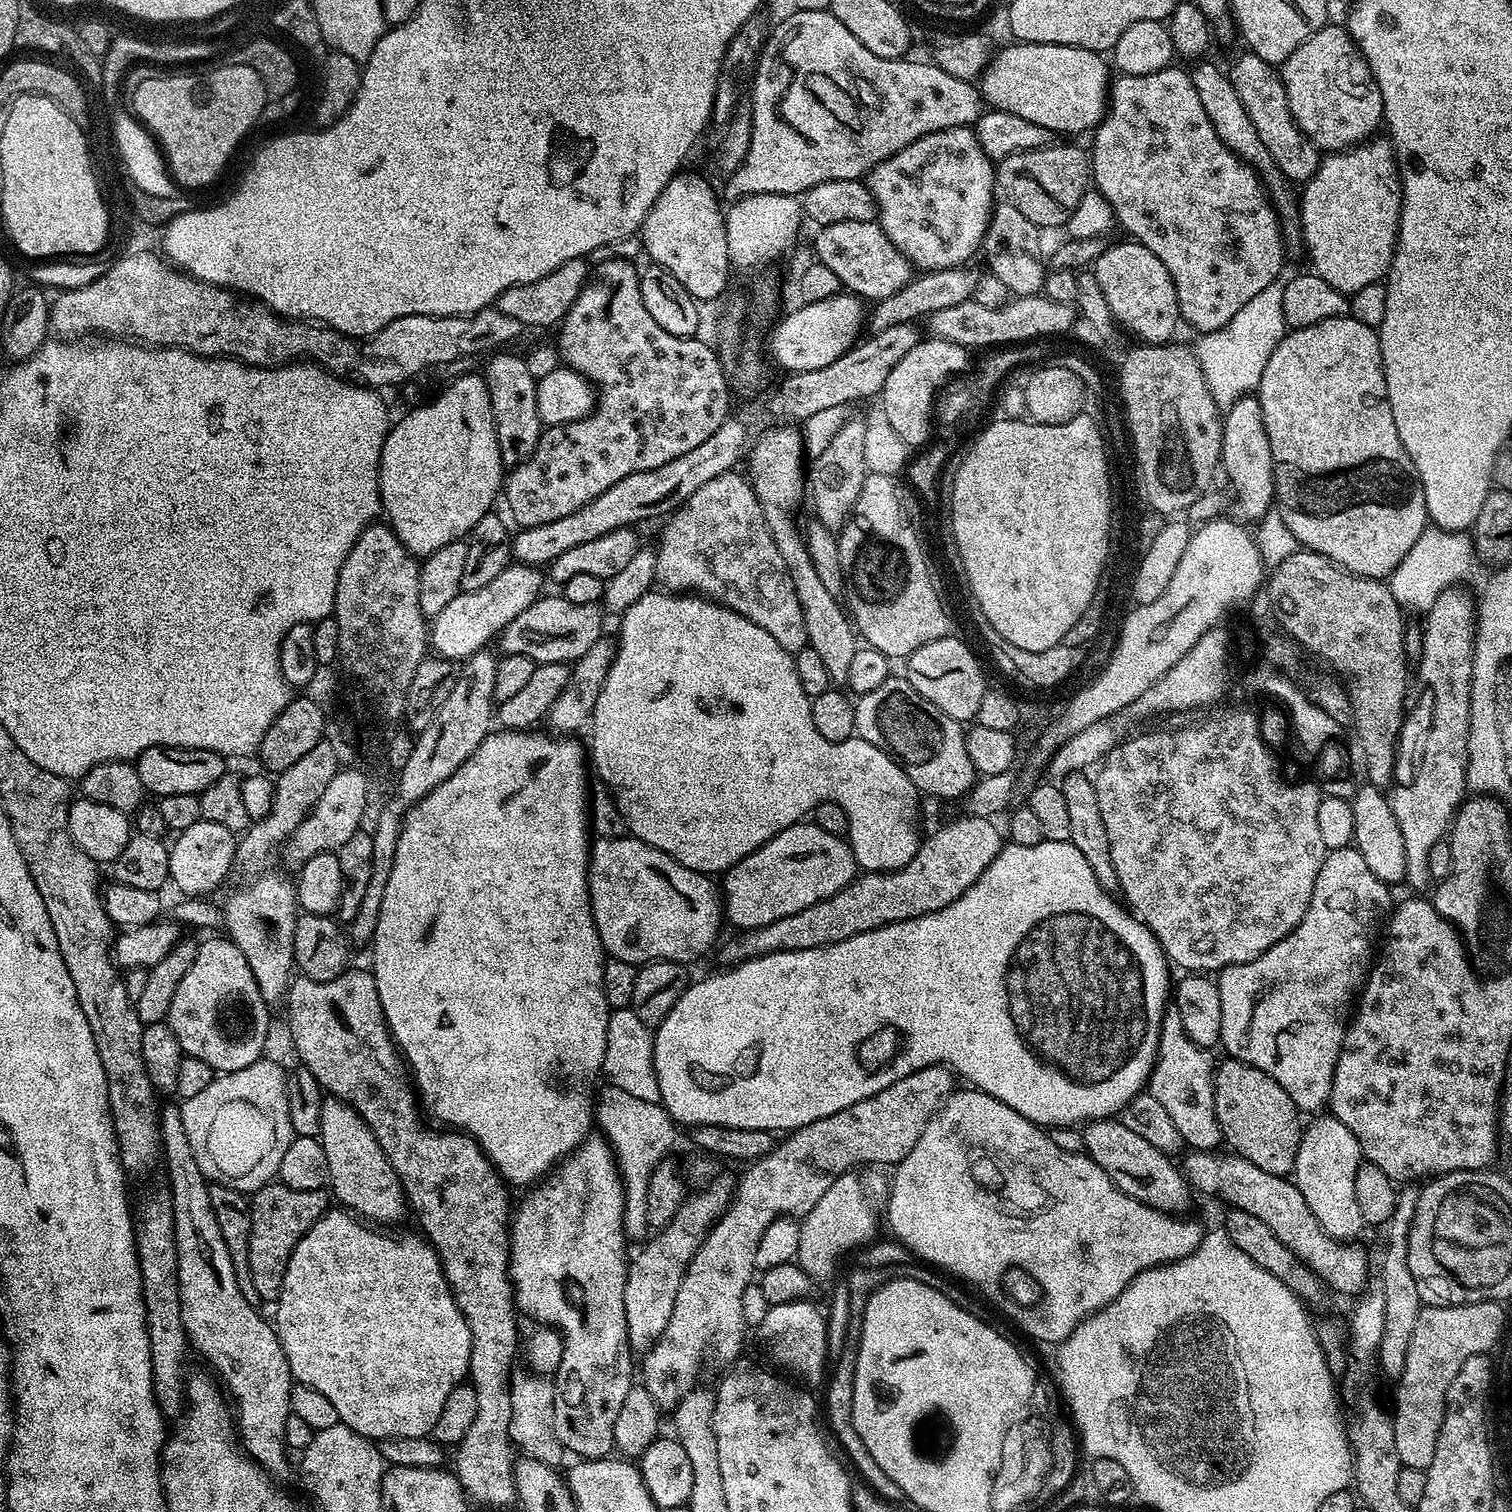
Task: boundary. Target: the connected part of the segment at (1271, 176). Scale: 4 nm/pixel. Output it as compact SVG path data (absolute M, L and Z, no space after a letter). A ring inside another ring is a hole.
M1204 58L1195 65L1196 69L1191 69L1190 75L1194 82L1194 90L1198 90L1198 98L1202 101L1202 106L1206 106L1206 114L1210 117L1210 122L1214 122L1214 130L1218 134L1218 138L1222 138L1222 142L1230 151L1236 153L1241 160L1247 160L1264 181L1264 187L1281 219L1285 237L1299 237L1301 235L1299 223L1296 219L1298 216L1298 196L1292 193L1289 181L1284 179L1284 175L1276 168L1274 158L1270 158L1270 150L1266 150L1266 146L1262 146L1262 138L1258 138L1258 130L1254 130L1254 122L1250 122L1250 114L1246 114L1246 106L1242 106L1242 98L1238 98L1238 90L1234 90L1234 86L1230 82L1227 71L1223 67L1219 68L1216 64L1211 64L1211 59Z

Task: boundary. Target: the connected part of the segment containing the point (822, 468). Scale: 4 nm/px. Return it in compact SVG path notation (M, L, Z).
M845 419L834 438L827 443L826 450L811 461L806 472L806 492L812 496L814 518L822 522L822 526L833 530L844 527L852 512L854 502L858 502L858 494L862 494L862 482L868 477L865 461L865 435L867 426L863 419Z

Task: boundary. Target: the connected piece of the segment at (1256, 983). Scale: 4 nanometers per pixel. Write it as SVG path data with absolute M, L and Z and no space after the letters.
M1349 846L1347 848L1331 849L1328 855L1324 857L1322 870L1318 870L1318 882L1314 882L1314 894L1310 898L1310 906L1306 906L1306 914L1302 914L1302 922L1298 922L1295 930L1286 938L1282 938L1282 942L1270 946L1270 950L1266 950L1266 954L1262 954L1245 964L1226 966L1220 969L1215 977L1216 985L1218 986L1218 998L1222 998L1222 1034L1220 1035L1220 1044L1222 1048L1228 1051L1225 1053L1233 1060L1241 1060L1266 1074L1270 1074L1270 1078L1274 1078L1274 1082L1278 1082L1278 1086L1282 1086L1282 1090L1286 1090L1286 1094L1290 1094L1290 1098L1296 1100L1296 1106L1301 1113L1319 1113L1323 1109L1320 1107L1323 1104L1325 1107L1332 1099L1334 1070L1338 1066L1340 1052L1344 1049L1344 1034L1350 1023L1350 1013L1353 1011L1354 1001L1357 999L1358 993L1363 989L1365 979L1370 971L1370 961L1374 956L1374 945L1378 940L1376 927L1379 924L1381 927L1385 923L1386 917L1394 904L1394 899L1392 900L1392 896L1388 892L1391 892L1389 885L1382 883L1370 870L1370 866L1366 866L1366 861L1362 859L1362 854L1356 847Z

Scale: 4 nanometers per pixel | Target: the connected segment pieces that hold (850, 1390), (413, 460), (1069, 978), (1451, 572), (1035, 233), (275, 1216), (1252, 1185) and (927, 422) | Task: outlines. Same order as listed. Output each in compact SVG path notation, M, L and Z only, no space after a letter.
M852 1338L844 1344L844 1349L840 1352L840 1357L835 1360L830 1368L830 1375L827 1377L828 1393L822 1400L822 1408L828 1411L828 1424L832 1427L832 1432L836 1435L838 1443L844 1447L844 1452L848 1455L847 1463L860 1471L860 1476L865 1485L871 1488L877 1496L897 1505L905 1503L902 1490L898 1490L898 1485L888 1477L883 1470L878 1467L878 1462L874 1462L874 1457L870 1455L870 1450L866 1450L862 1438L858 1438L858 1430L854 1430L854 1370L856 1369L856 1351L860 1349L859 1339Z
M483 375L456 376L453 381L453 384L445 392L437 394L436 400L422 405L421 408L414 409L413 412L406 413L397 424L395 421L389 427L386 442L382 446L382 458L380 459L380 503L382 512L385 517L388 515L386 517L387 523L390 525L393 534L402 542L402 546L406 546L406 550L410 550L412 555L417 558L434 554L434 550L442 550L442 546L446 546L455 540L465 539L471 533L472 528L478 526L478 522L482 522L482 518L493 511L492 503L495 502L496 496L498 500L501 495L502 485L506 479L506 469L498 450L492 403Z
M1043 840L1038 846L1018 846L1008 842L1001 847L1000 852L994 858L994 862L990 862L990 866L986 868L982 878L978 878L978 882L974 882L974 886L970 886L970 890L966 890L966 894L962 894L962 898L950 902L950 906L942 906L942 910L938 910L934 914L922 914L918 918L910 918L909 920L894 922L893 924L883 924L880 928L866 930L866 934L854 934L854 938L846 938L842 942L834 942L821 948L786 950L785 952L771 952L765 956L755 956L749 960L741 960L738 964L725 967L725 972L716 972L713 976L706 977L705 980L693 979L689 983L688 989L678 998L678 1002L674 1002L670 1014L666 1014L666 1018L662 1018L662 1022L655 1025L654 1028L652 1038L653 1070L658 1080L659 1102L677 1125L688 1124L687 1127L689 1129L702 1126L720 1126L737 1128L738 1130L787 1134L796 1131L797 1128L806 1126L810 1122L818 1122L822 1118L830 1118L830 1114L838 1114L838 1110L846 1110L846 1106L854 1106L854 1102L862 1102L866 1098L878 1094L878 1090L886 1090L886 1086L906 1078L906 1074L914 1074L931 1064L942 1064L951 1068L953 1073L958 1074L961 1081L969 1080L972 1083L969 1085L975 1091L985 1092L994 1098L998 1098L1006 1106L1010 1106L1010 1110L1022 1114L1022 1118L1040 1125L1045 1130L1050 1128L1075 1128L1087 1125L1094 1120L1107 1120L1115 1117L1138 1093L1145 1091L1148 1080L1152 1077L1152 1068L1156 1065L1156 1055L1158 1054L1160 1027L1164 1021L1165 1011L1170 1004L1170 980L1168 984L1170 961L1168 957L1165 956L1158 938L1152 931L1135 914L1129 911L1119 899L1116 901L1116 898L1113 893L1103 888L1098 882L1098 878L1094 878L1094 870L1090 870L1090 862L1086 862L1086 858L1082 858L1082 850L1078 850L1078 846L1074 846L1069 841Z
M1429 526L1424 533L1410 546L1410 554L1398 562L1398 566L1387 577L1388 589L1394 594L1400 607L1405 610L1421 608L1427 610L1434 606L1442 590L1459 585L1460 580L1472 568L1472 560L1477 559L1474 540L1467 531L1447 532L1444 528Z
M1000 202L993 207L992 217L984 235L982 256L988 259L987 271L994 278L1002 281L1013 297L1034 296L1043 289L1044 277L1046 275L1046 248L1044 252L1043 246L1040 245L1040 236L1042 236L1041 229L1037 228L1034 222L1030 222L1030 218L1026 218L1026 214L1021 214L1018 211L1018 206Z
M273 1182L251 1193L250 1203L250 1282L254 1282L254 1290L261 1301L264 1299L275 1302L280 1299L282 1278L294 1246L298 1246L298 1242L307 1234L310 1226L314 1226L314 1222L318 1222L318 1218L322 1218L325 1212L329 1211L330 1196L324 1188L294 1190L285 1184Z
M1189 1151L1182 1163L1182 1171L1189 1185L1208 1196L1221 1196L1225 1205L1246 1210L1246 1214L1254 1214L1261 1222L1266 1222L1284 1246L1290 1246L1294 1254L1314 1274L1323 1278L1325 1285L1344 1296L1355 1298L1369 1287L1368 1252L1359 1248L1359 1243L1336 1240L1314 1218L1310 1206L1306 1206L1306 1198L1302 1198L1302 1190L1291 1179L1274 1174L1266 1174L1266 1170L1258 1170L1254 1162L1235 1154L1223 1156L1223 1151L1211 1152Z
M922 338L916 343L914 350L910 350L910 354L906 354L906 358L902 358L902 362L894 366L894 370L890 370L882 393L882 407L886 418L894 426L895 433L904 443L909 446L924 446L929 443L928 435L932 432L932 424L934 425L934 401L940 390L952 380L951 376L967 370L968 356L969 349L961 344Z

